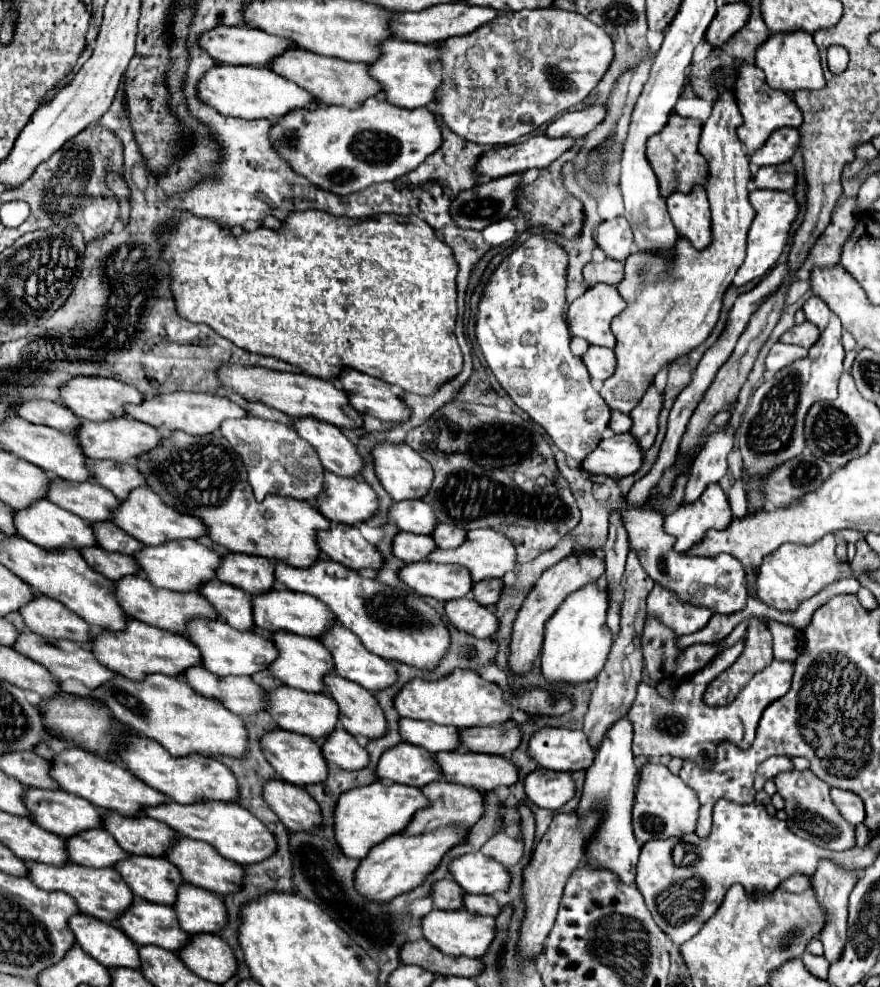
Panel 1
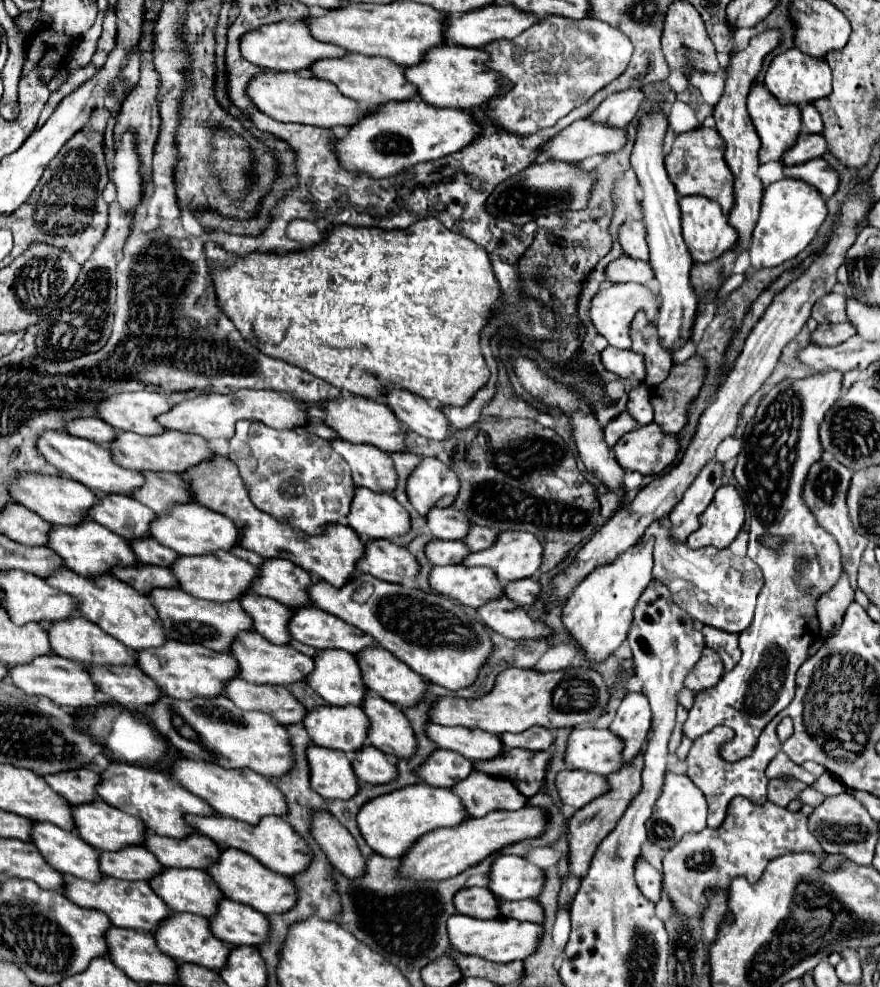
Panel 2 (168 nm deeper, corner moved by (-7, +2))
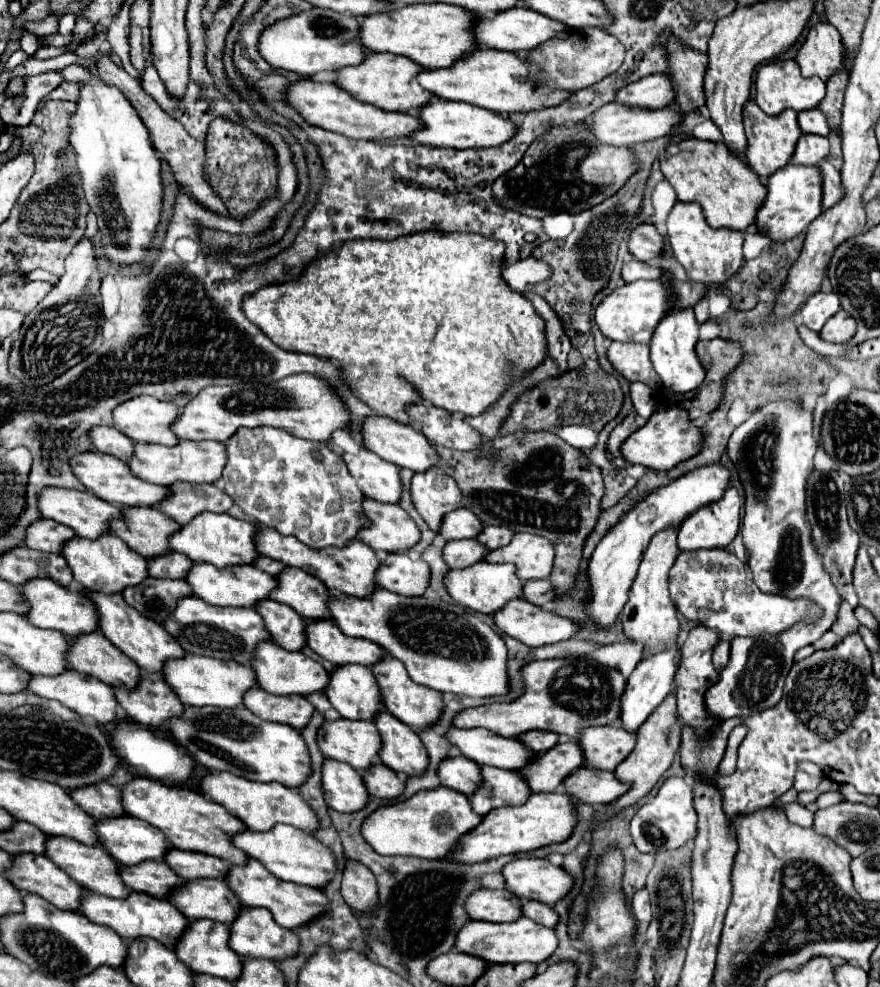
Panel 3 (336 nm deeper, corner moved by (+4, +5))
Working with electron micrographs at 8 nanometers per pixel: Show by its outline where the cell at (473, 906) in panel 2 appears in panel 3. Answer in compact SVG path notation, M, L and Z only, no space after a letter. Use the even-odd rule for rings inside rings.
M478 890L466 902L466 910L474 920L516 922L522 916L522 900L506 890Z

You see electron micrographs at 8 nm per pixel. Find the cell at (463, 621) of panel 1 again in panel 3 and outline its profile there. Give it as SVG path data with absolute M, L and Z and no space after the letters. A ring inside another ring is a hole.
M512 600L506 604L502 612L494 614L494 622L498 630L530 648L570 640L580 630L580 624L570 618L558 616L550 608L542 608L526 600Z

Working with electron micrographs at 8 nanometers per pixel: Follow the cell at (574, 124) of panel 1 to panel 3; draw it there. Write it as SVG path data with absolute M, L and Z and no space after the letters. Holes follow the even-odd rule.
M668 72L650 74L622 88L616 96L616 102L638 106L638 108L664 108L674 102L672 76Z

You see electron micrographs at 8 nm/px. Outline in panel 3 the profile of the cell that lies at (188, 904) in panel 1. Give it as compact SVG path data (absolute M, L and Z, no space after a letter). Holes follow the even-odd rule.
M242 908L238 920L230 926L230 948L244 958L264 958L280 962L284 958L292 958L300 950L300 938L294 936L292 930L286 930L276 924L274 916L266 908Z

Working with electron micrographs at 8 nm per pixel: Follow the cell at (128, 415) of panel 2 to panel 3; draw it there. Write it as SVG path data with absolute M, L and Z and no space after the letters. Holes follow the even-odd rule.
M138 396L120 404L114 410L116 430L140 444L174 446L178 438L170 426L178 420L180 410L172 402L162 402L152 396Z

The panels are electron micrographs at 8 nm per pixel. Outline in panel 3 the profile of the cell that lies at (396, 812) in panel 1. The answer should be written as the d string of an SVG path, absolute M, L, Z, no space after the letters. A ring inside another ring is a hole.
M436 788L418 792L410 800L394 806L378 808L362 826L364 840L382 856L416 856L428 860L442 860L454 852L460 838L482 822L472 810L470 798L452 788Z

